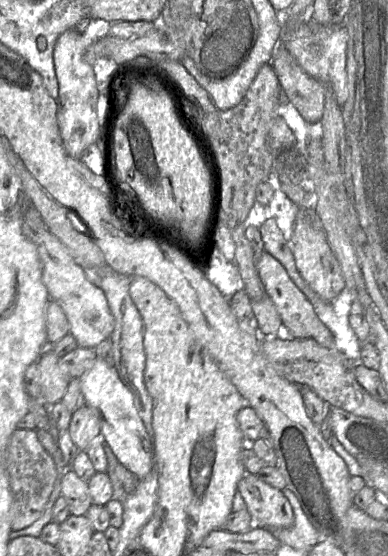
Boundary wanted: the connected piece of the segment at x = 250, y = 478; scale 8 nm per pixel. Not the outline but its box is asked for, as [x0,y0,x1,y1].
[237,473,294,531]

